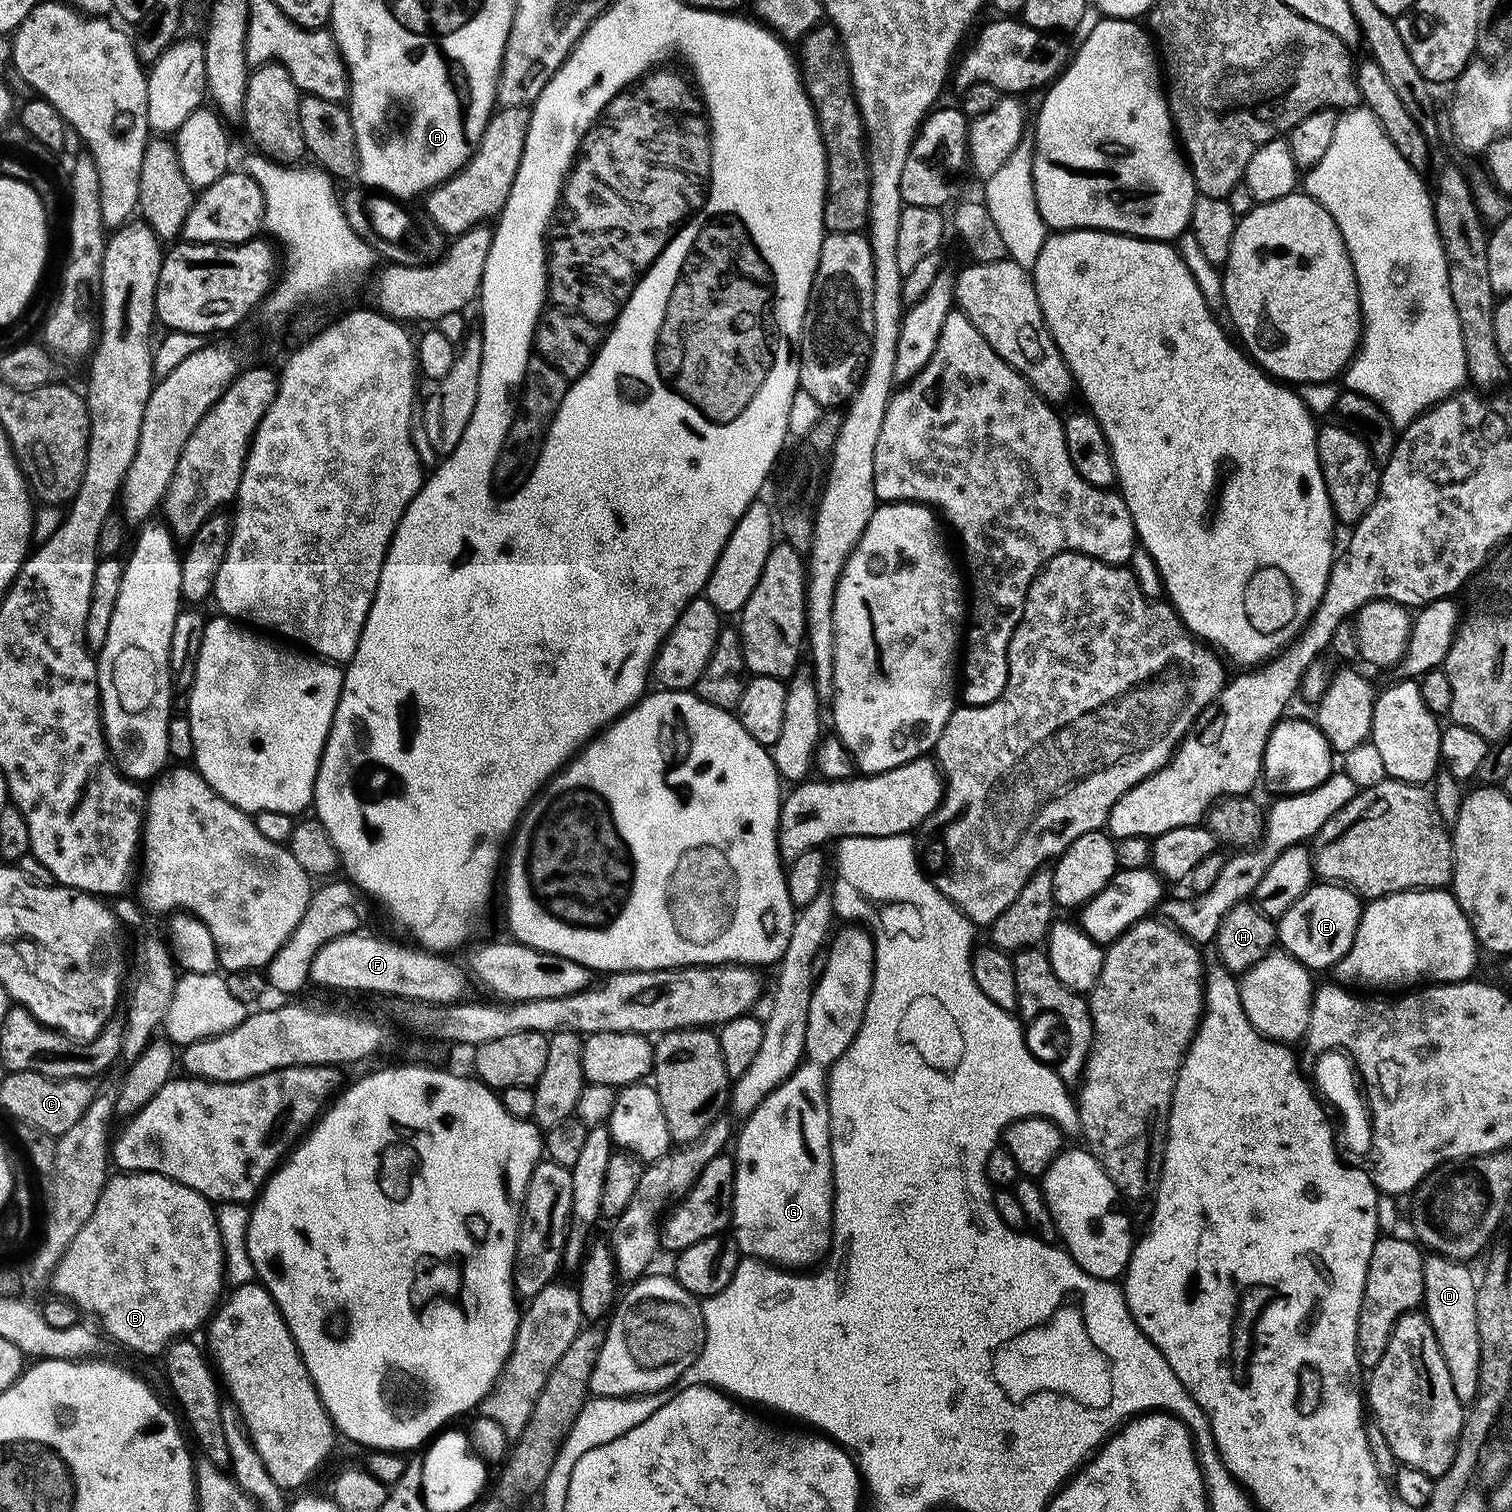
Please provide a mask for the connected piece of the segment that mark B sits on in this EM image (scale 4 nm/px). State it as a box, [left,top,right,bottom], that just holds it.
[50,1172,226,1357]

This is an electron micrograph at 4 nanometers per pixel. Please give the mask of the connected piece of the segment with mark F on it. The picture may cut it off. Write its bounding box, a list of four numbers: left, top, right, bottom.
[310,931,470,1006]

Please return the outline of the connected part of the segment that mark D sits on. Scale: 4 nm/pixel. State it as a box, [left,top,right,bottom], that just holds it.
[1422,1254,1480,1406]

